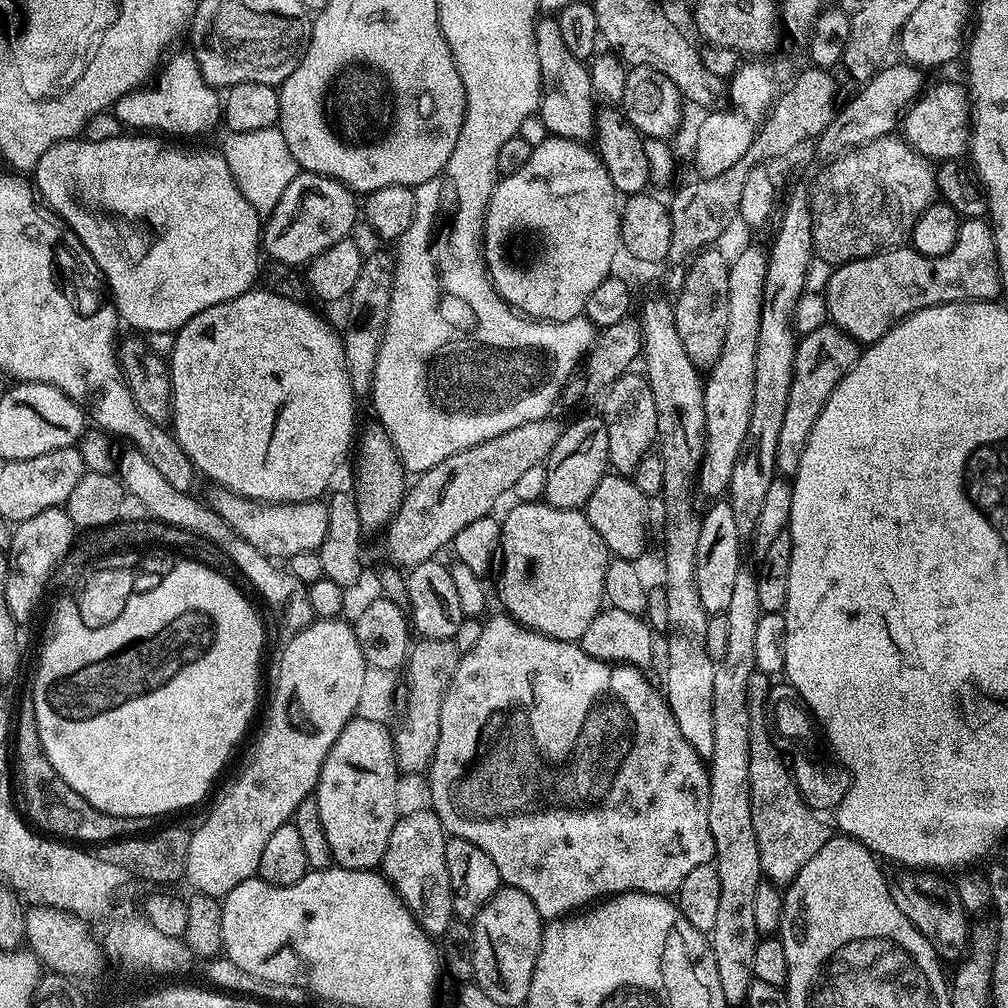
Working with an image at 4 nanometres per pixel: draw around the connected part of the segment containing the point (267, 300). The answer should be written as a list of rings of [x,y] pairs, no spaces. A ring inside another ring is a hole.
[[[267,290],[256,291],[243,292],[238,298],[227,300],[218,306],[210,306],[202,310],[202,314],[194,314],[194,318],[186,321],[175,333],[170,353],[172,373],[170,428],[182,450],[186,450],[186,454],[192,460],[193,469],[199,475],[201,472],[202,475],[209,476],[215,485],[229,488],[230,491],[251,500],[263,500],[269,504],[301,504],[304,500],[320,500],[329,491],[328,483],[335,478],[340,463],[347,456],[349,459],[350,449],[354,444],[354,433],[358,428],[358,423],[356,424],[358,396],[352,391],[351,376],[344,357],[344,341],[337,329],[335,332],[314,309],[307,308],[307,303],[282,298]]]

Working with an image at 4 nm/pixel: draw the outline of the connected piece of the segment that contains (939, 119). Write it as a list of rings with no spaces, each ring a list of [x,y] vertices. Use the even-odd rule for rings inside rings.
[[[963,83],[960,84],[938,84],[932,89],[929,87],[917,97],[903,117],[903,139],[911,144],[914,151],[921,152],[933,162],[960,160],[963,152],[965,155],[969,151],[972,105],[969,89]]]

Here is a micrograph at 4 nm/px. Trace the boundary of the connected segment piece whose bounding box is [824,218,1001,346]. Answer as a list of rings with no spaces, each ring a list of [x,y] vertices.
[[[984,218],[965,219],[958,230],[958,242],[941,256],[924,256],[911,246],[901,246],[833,267],[824,292],[829,321],[864,346],[923,308],[959,300],[995,301],[1000,295],[996,239],[991,223]]]

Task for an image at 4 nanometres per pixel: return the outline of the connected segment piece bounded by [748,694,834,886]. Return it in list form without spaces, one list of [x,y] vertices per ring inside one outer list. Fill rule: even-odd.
[[[756,694],[749,695],[748,712],[750,713],[750,818],[754,818],[754,834],[758,838],[758,850],[760,851],[761,873],[771,883],[777,886],[787,886],[798,873],[800,868],[806,866],[830,842],[834,834],[834,824],[823,811],[811,808],[800,792],[800,785],[794,779],[794,772],[788,769],[782,753],[776,749],[777,741],[768,737],[769,725],[764,725],[764,716],[760,713],[760,700]]]

